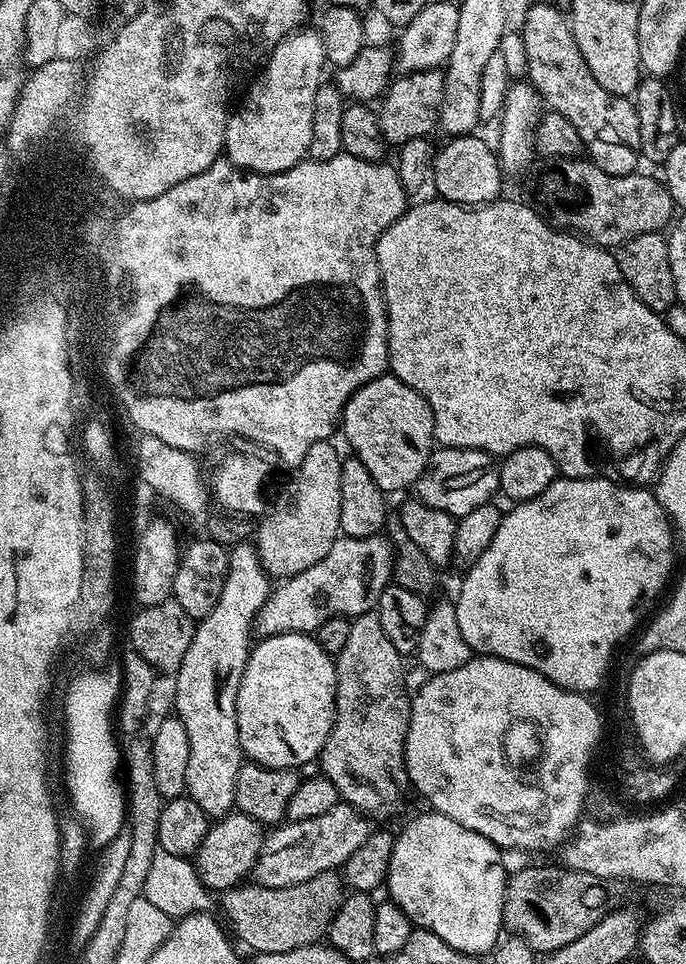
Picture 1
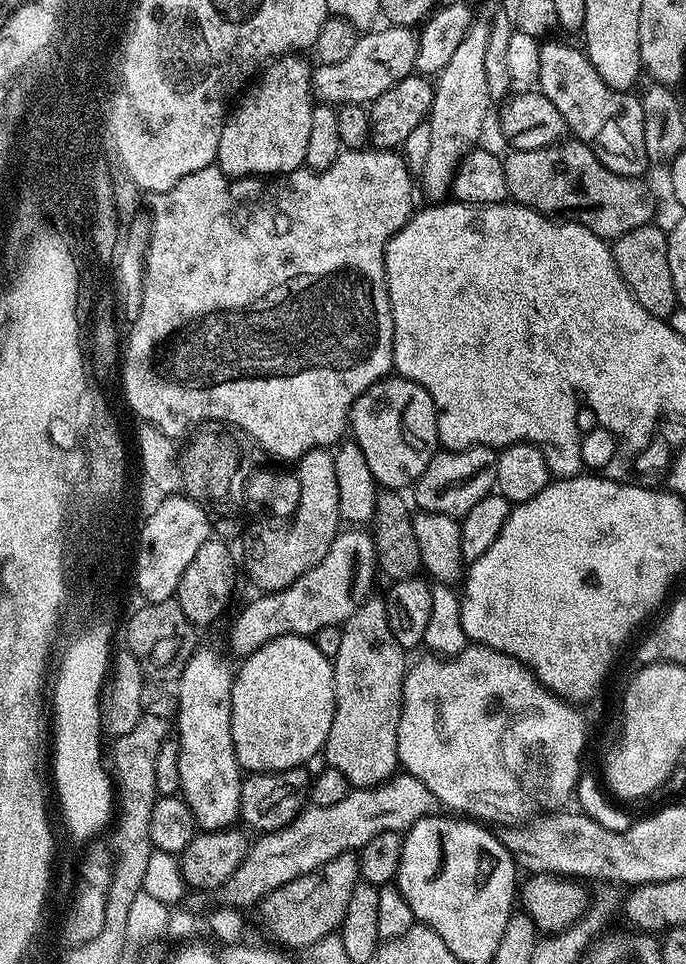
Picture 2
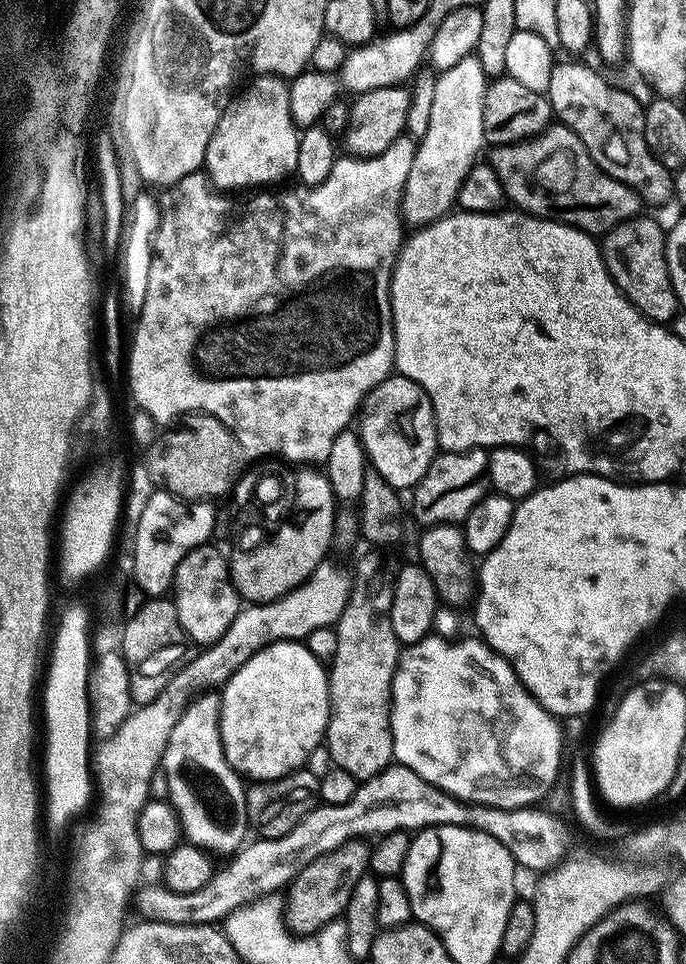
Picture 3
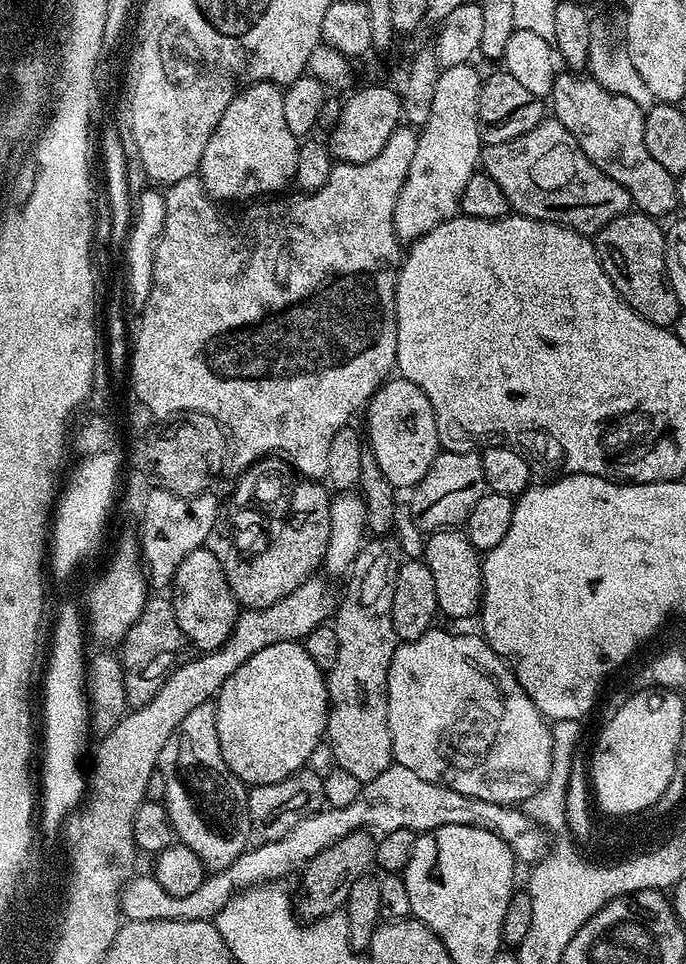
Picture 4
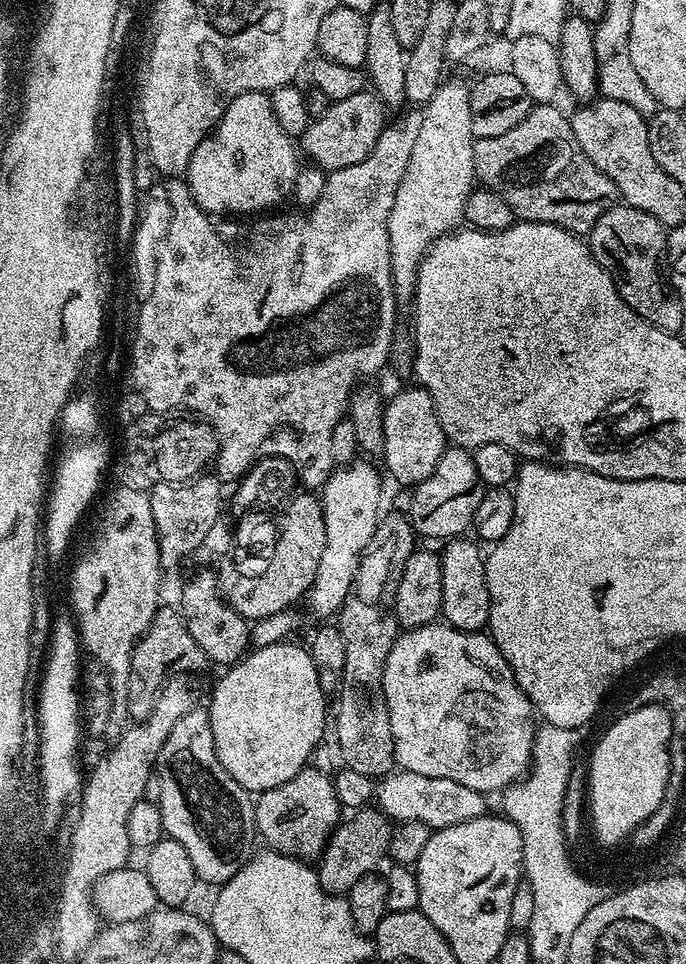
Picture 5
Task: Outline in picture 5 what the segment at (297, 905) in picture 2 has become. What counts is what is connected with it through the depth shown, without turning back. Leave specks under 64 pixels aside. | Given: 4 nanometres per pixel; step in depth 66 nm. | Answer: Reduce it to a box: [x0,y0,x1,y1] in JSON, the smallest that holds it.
[318,806,393,894]

